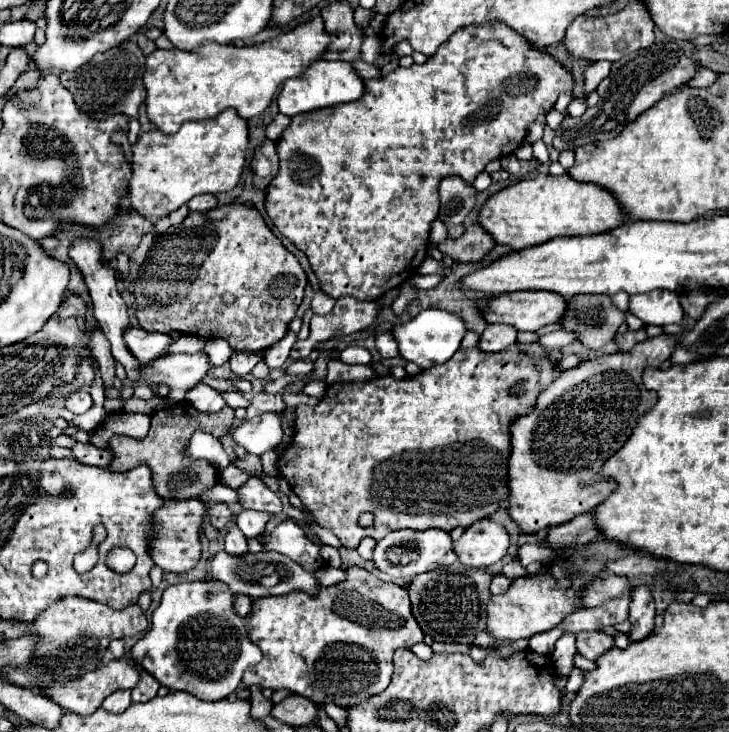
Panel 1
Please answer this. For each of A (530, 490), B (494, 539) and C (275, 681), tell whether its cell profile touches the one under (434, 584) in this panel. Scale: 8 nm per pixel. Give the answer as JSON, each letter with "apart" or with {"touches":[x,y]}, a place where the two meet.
{"A":"apart","B":{"touches":[477,568]},"C":{"touches":[411,610]}}

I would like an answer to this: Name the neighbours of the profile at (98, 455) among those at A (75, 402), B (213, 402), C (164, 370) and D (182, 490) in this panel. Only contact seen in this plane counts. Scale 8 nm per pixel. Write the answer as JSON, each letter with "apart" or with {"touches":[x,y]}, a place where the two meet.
{"A":"apart","B":"apart","C":"apart","D":{"touches":[112,456]}}

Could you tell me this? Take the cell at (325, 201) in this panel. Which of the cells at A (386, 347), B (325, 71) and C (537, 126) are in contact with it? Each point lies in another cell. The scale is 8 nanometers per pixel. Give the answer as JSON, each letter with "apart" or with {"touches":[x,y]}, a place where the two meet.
{"A":"apart","B":{"touches":[334,105]},"C":{"touches":[531,123]}}

